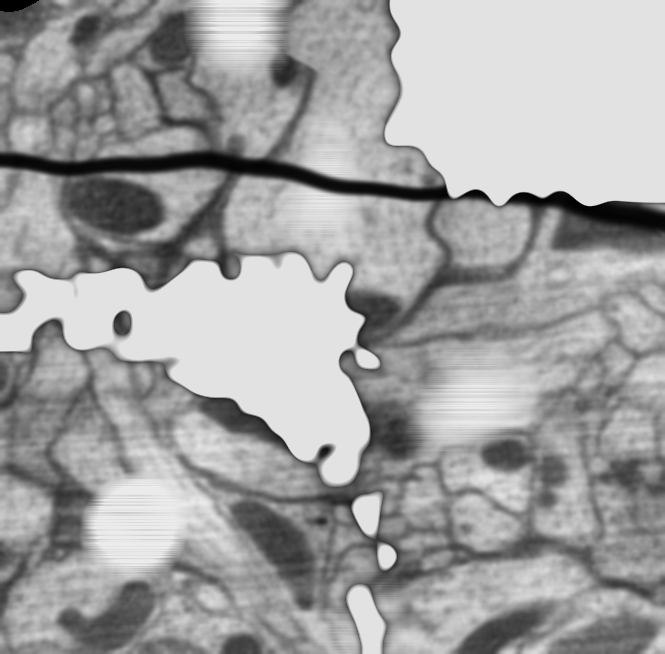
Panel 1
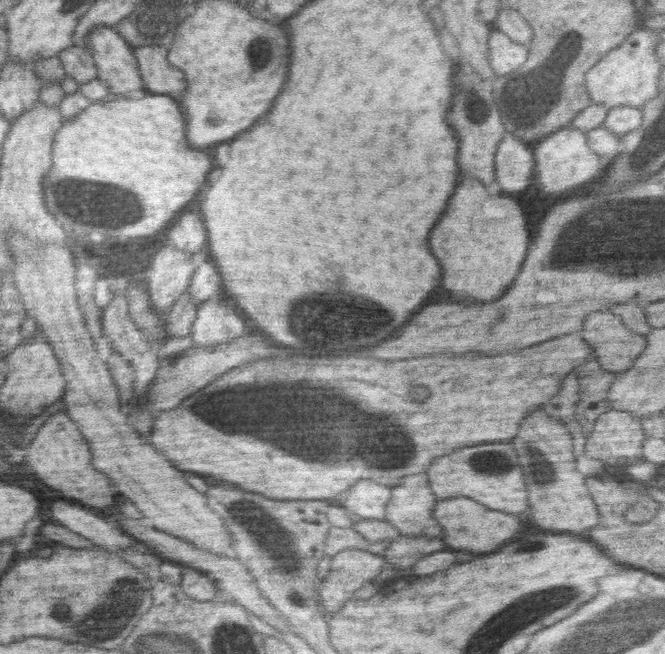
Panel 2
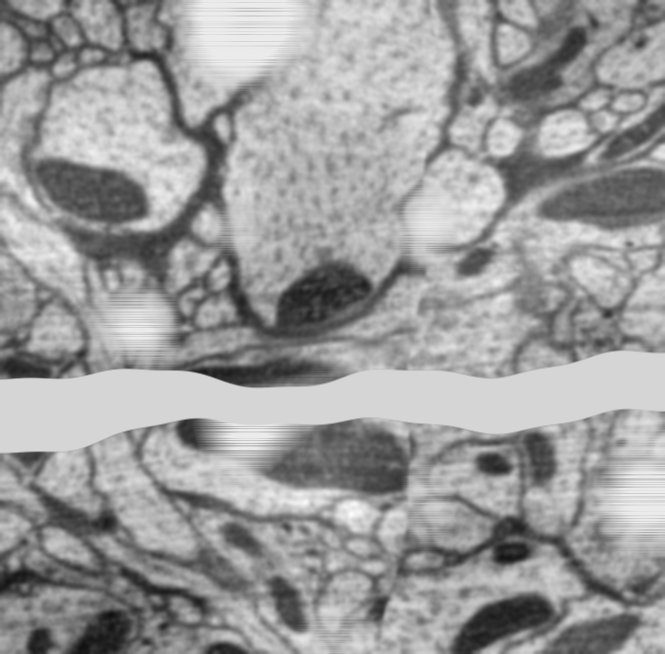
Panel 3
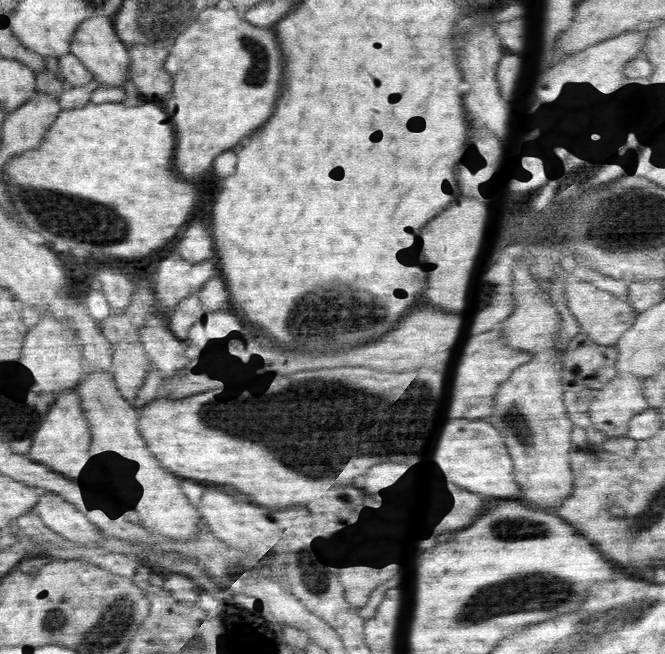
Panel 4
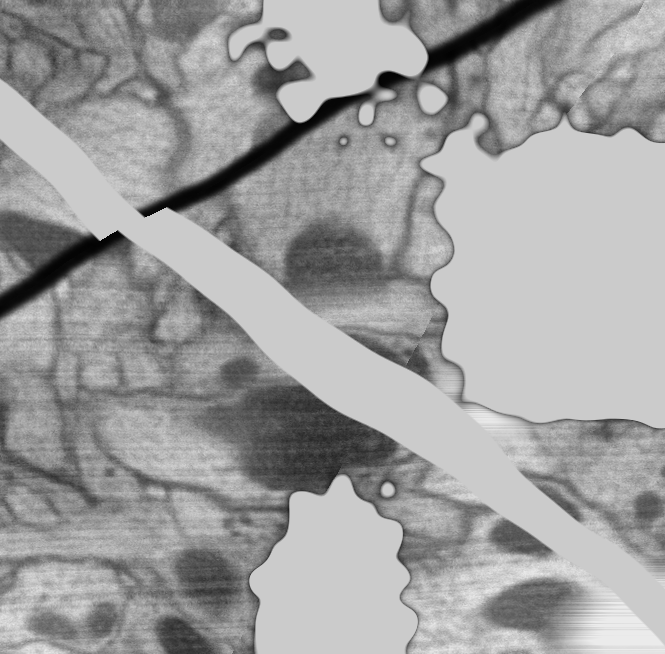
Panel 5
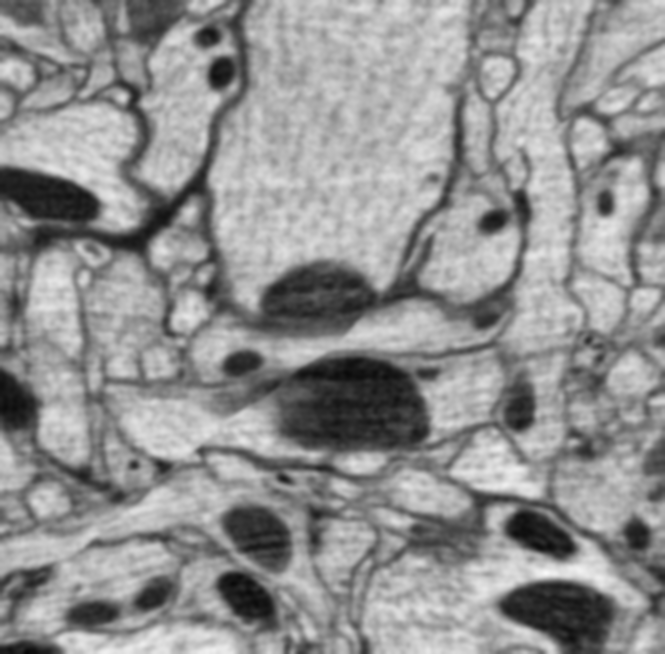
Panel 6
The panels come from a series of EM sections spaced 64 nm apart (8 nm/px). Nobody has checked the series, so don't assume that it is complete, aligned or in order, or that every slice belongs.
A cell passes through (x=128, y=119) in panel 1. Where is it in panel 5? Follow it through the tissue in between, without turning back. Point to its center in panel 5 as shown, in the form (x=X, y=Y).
(x=104, y=21)

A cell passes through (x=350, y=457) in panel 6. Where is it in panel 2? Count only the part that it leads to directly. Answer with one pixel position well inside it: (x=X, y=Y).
(x=367, y=500)

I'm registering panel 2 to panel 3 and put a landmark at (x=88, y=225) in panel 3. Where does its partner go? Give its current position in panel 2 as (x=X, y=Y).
(x=85, y=231)

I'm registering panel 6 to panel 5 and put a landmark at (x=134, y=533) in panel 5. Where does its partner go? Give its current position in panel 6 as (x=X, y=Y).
(x=179, y=502)

